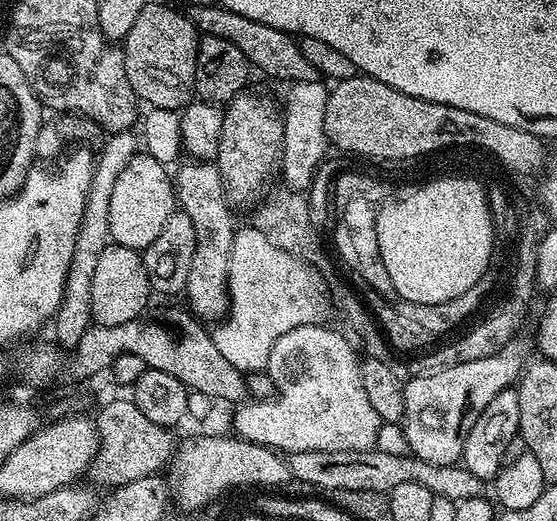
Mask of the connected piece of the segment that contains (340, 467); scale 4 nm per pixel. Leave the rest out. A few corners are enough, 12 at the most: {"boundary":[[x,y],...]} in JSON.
{"boundary":[[374,448],[297,452],[294,481],[388,495],[425,484],[456,503],[485,483],[461,464]]}

